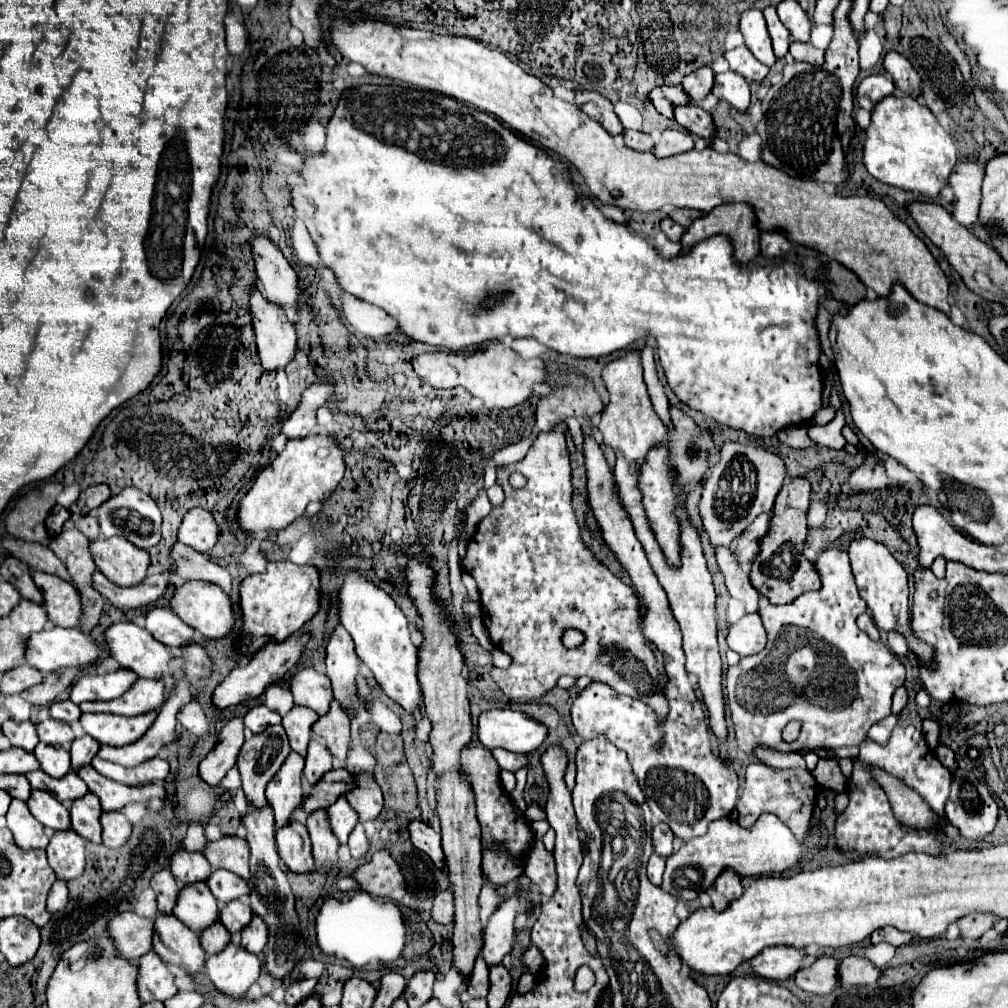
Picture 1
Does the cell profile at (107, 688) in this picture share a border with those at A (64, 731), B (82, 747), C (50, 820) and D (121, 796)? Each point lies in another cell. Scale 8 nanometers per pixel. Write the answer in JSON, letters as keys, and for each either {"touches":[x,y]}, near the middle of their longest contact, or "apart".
{"A":"apart","B":"apart","C":"apart","D":"apart"}

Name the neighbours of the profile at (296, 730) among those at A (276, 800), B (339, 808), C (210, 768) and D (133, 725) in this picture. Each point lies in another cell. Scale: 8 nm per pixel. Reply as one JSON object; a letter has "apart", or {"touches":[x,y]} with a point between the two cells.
{"A":{"touches":[298,753]},"B":"apart","C":"apart","D":"apart"}

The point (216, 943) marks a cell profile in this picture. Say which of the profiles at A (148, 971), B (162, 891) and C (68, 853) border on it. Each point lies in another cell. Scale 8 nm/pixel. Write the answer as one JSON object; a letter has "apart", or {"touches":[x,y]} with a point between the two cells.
{"A":"apart","B":"apart","C":"apart"}

